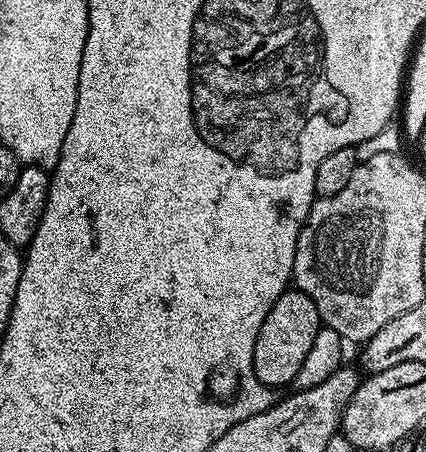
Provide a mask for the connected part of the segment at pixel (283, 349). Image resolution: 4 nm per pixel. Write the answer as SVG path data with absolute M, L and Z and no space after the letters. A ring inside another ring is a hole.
M286 290L271 306L267 318L263 318L263 326L259 326L253 355L255 378L259 378L262 386L274 390L280 390L284 384L292 385L303 362L307 362L307 354L311 354L311 346L315 346L315 338L321 333L322 327L315 302L311 302L307 294Z

